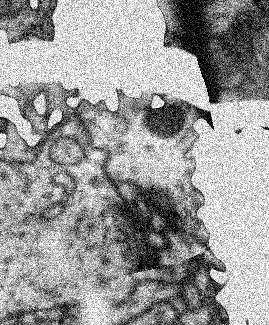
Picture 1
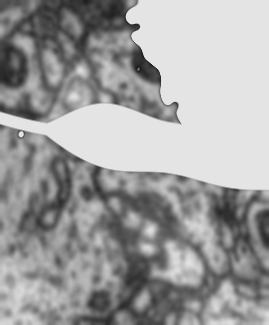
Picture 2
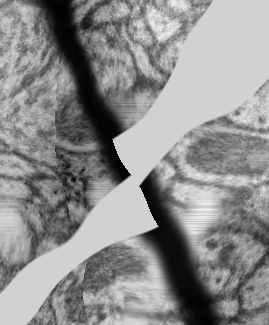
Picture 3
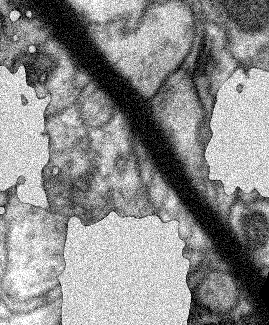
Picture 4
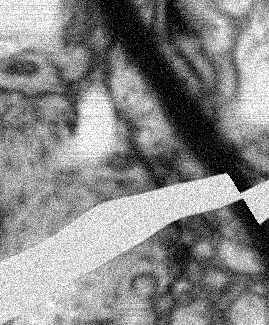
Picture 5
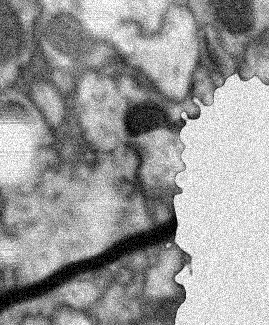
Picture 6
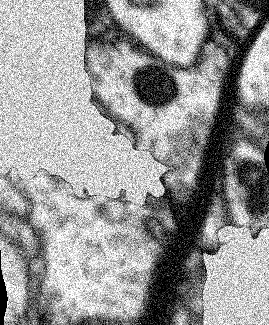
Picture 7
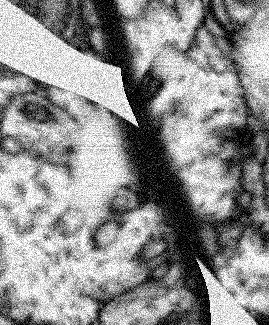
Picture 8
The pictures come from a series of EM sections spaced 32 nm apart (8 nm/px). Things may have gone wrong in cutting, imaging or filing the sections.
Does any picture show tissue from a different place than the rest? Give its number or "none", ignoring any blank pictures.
3

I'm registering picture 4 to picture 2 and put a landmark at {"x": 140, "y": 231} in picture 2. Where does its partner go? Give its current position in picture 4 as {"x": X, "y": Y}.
{"x": 163, "y": 204}

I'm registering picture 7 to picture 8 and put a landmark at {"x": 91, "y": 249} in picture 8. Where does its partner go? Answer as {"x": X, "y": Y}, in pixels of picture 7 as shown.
{"x": 148, "y": 241}

